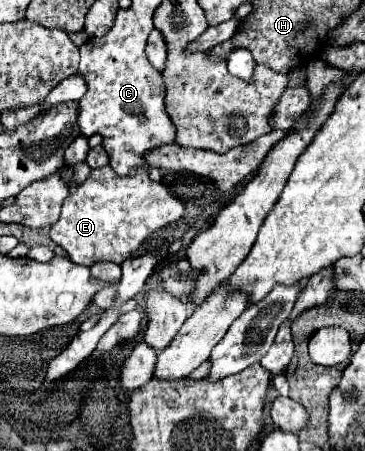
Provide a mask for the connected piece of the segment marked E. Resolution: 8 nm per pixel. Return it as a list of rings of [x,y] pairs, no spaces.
[[[106,165],[92,169],[78,191],[64,199],[60,219],[52,225],[50,237],[78,265],[92,267],[98,261],[122,263],[150,233],[178,221],[184,211],[184,204],[168,191],[164,183],[150,181],[148,171],[138,169],[130,177],[120,177]]]

